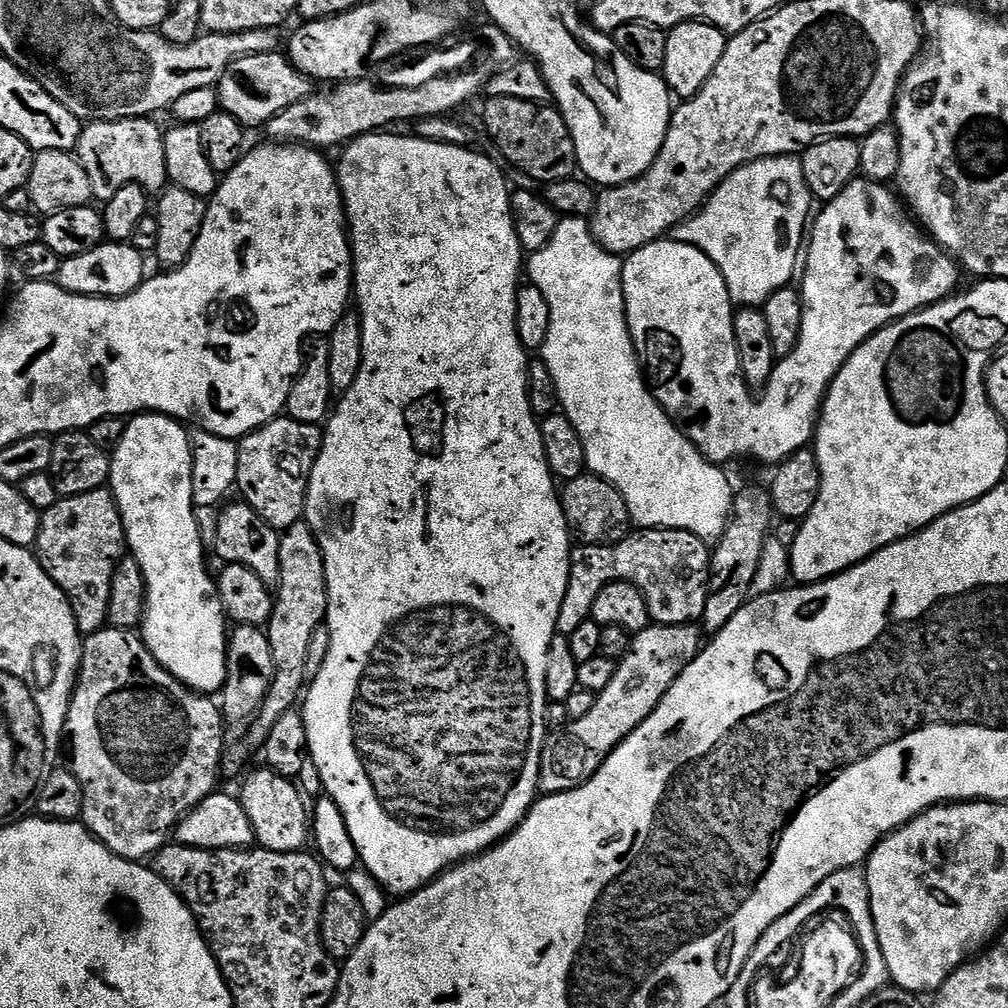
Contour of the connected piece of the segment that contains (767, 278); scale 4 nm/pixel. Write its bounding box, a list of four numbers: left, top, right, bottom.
[682,155,814,308]

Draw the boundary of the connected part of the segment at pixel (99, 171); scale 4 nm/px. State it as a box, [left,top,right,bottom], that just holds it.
[74,116,169,201]

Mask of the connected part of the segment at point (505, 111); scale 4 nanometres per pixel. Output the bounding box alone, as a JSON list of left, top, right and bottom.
[484,96,577,186]

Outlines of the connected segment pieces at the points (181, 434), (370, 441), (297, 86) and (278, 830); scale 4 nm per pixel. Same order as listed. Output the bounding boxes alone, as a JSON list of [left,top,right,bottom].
[[110,414,230,694],[302,134,573,898],[214,50,314,130],[238,766,310,852]]

